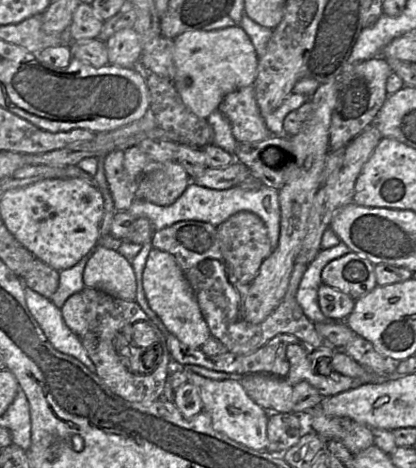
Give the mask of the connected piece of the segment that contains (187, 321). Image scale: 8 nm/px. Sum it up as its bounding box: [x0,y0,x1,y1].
[143,249,211,348]

